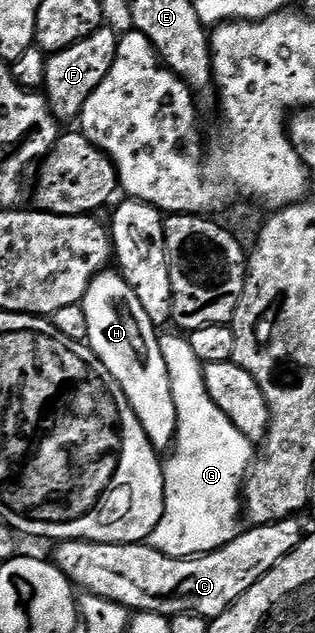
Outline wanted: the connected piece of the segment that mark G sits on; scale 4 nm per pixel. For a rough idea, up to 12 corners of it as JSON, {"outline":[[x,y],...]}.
{"outline":[[159,338],[179,426],[149,543],[240,534],[253,444],[209,398],[190,339]]}

